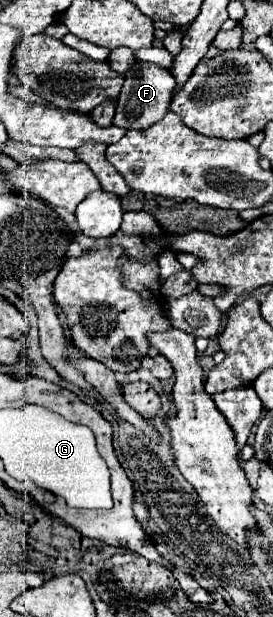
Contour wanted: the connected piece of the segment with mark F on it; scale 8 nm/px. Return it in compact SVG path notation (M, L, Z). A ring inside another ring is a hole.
M134 61L134 67L130 67L130 71L126 73L124 79L126 79L126 83L120 91L112 125L122 127L122 129L146 129L152 123L160 121L170 105L172 91L176 87L170 71L166 71L164 67L156 67L154 63Z

